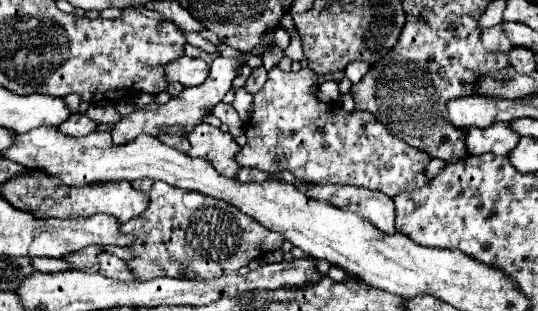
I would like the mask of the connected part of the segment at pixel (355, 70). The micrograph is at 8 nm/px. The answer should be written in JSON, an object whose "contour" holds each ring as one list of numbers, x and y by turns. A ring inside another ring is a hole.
{"contour":[[353,62,353,64,347,64,345,74,347,74,347,78,351,80,351,84,357,84,357,82,365,76,365,72,367,72,369,68,371,68,371,66,369,66,367,62]]}

